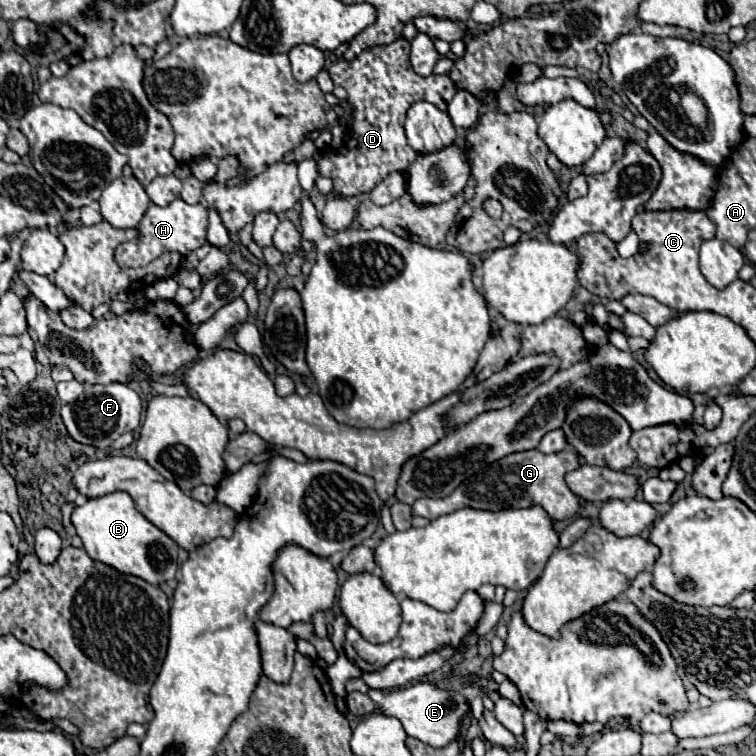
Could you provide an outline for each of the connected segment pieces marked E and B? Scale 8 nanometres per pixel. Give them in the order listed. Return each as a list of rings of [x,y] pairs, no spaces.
[[[415,683],[413,687],[391,691],[387,695],[383,691],[369,689],[367,695],[377,703],[381,713],[397,717],[403,723],[407,735],[421,739],[433,747],[445,747],[449,741],[453,741],[459,735],[459,723],[463,715],[469,711],[469,705],[461,693],[443,691],[431,683]]]
[[[115,491],[97,499],[87,499],[83,505],[73,509],[71,521],[83,541],[87,555],[93,561],[101,561],[121,573],[141,577],[153,585],[161,585],[175,579],[179,549],[177,543],[135,509],[135,503],[129,493]]]

